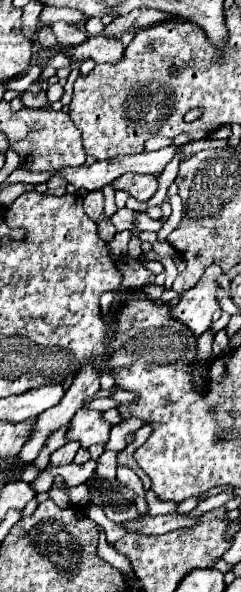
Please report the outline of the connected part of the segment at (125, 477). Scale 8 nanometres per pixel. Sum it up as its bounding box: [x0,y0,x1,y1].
[118,466,144,496]

